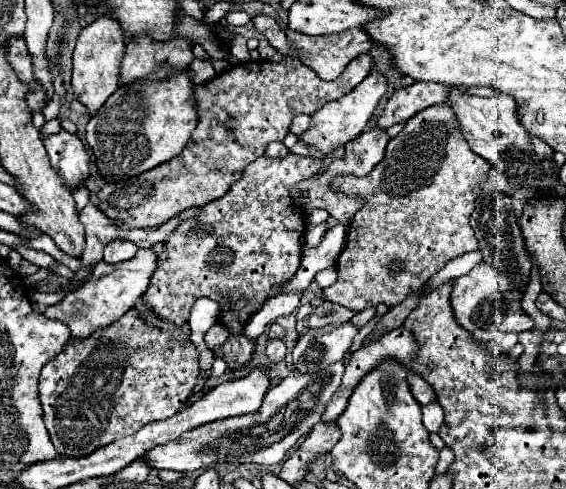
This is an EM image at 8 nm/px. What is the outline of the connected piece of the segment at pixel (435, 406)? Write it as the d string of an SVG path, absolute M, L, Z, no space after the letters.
M430 402L422 406L422 422L428 432L438 432L438 428L444 422L444 410L440 408L438 402Z

